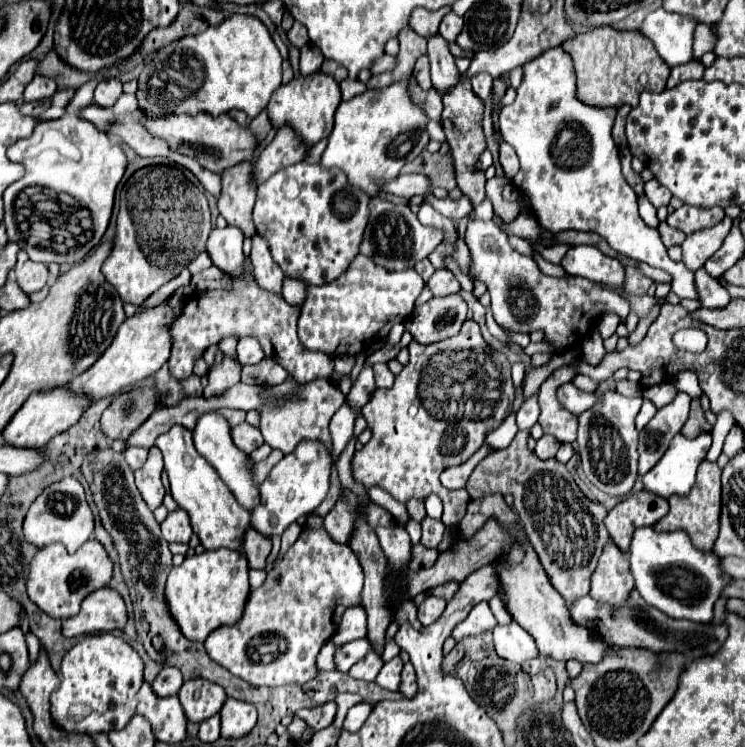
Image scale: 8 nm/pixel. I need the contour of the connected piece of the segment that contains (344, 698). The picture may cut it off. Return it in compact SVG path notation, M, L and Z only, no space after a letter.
M339 694L339 696L335 698L335 702L337 702L337 716L335 716L333 726L337 726L337 728L339 728L339 726L343 724L343 720L345 720L347 710L349 710L351 706L359 704L359 702L361 702L361 698L359 698L359 696L355 696L355 694Z

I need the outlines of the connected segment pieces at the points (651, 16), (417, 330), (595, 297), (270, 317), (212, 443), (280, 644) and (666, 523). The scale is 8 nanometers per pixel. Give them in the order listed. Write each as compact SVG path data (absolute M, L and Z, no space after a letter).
M657 8L645 16L639 26L639 32L643 32L643 36L647 36L655 44L655 50L665 60L665 64L673 68L691 60L695 26L697 22L687 16Z
M459 294L445 298L431 298L419 306L405 322L405 330L411 332L419 344L431 344L459 334L467 316L467 304Z
M471 220L467 224L467 230L465 230L465 244L471 252L471 264L469 264L469 276L471 280L479 280L487 286L489 294L491 294L491 302L493 302L493 316L495 316L495 322L503 328L503 330L509 330L509 332L525 332L525 334L531 334L535 330L541 330L545 332L545 340L557 350L565 350L573 344L577 344L579 340L583 340L595 326L597 322L601 320L601 316L605 314L617 314L617 316L627 316L629 314L629 302L627 298L621 294L621 292L615 292L607 286L599 286L591 280L585 280L585 278L573 278L573 276L567 276L567 278L551 278L551 276L545 276L535 260L531 256L521 256L519 252L515 252L509 242L507 242L507 234L493 222L481 222L481 220Z
M251 272L247 274L251 280L235 280L231 292L225 290L201 292L197 298L191 298L185 304L183 314L171 326L173 350L167 362L171 374L179 380L191 376L193 362L205 352L205 348L219 344L219 340L225 336L235 336L235 338L253 336L261 342L265 356L281 364L295 380L305 384L317 378L331 378L333 358L323 352L311 352L303 348L303 344L297 338L299 308L289 306L281 296L263 290L253 280L253 274Z
M207 412L207 414L199 416L199 420L197 420L195 428L193 428L193 444L201 452L201 456L205 456L207 462L217 470L217 474L229 486L229 490L233 492L233 496L237 498L237 502L243 508L253 510L255 504L259 502L259 490L257 490L257 486L251 480L253 466L249 464L249 456L243 454L239 448L233 446L227 420L221 414L217 414L217 412Z
M309 514L307 516L307 524L311 526L307 532L301 532L299 540L285 552L283 560L267 574L267 580L263 586L255 588L249 592L249 598L247 598L247 604L245 604L245 610L243 610L243 616L239 618L239 622L235 626L221 626L217 628L215 632L211 632L211 636L207 636L205 640L205 648L207 648L207 654L211 656L211 660L215 660L219 666L227 668L231 674L239 676L241 680L247 680L249 684L255 684L255 686L283 686L283 684L305 684L307 680L315 678L317 676L317 666L315 666L315 658L321 650L321 646L335 634L339 622L341 622L341 616L345 612L345 608L349 606L357 606L359 604L359 596L361 596L361 590L363 590L363 570L361 570L361 564L357 560L357 556L351 552L351 548L347 544L335 544L327 534L325 530L321 528L321 522L323 518L315 516L315 514Z
M701 462L699 466L699 482L691 488L687 496L671 496L669 498L669 514L661 518L653 528L657 532L675 532L683 530L691 536L693 544L699 550L711 552L713 544L719 536L719 512L721 512L721 468L715 462Z

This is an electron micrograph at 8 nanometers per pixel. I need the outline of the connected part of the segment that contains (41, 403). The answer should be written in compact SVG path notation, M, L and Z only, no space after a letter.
M55 386L43 392L33 392L27 402L21 406L21 410L13 416L13 420L3 430L3 438L9 446L17 448L41 448L45 446L53 436L59 432L65 432L71 424L79 422L79 416L91 406L91 400L83 394L75 394L69 390L69 386Z

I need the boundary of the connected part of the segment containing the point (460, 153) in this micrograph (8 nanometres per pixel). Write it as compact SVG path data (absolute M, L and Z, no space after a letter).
M461 80L449 94L443 96L443 120L441 120L441 126L443 126L445 138L447 138L447 142L451 146L453 160L455 160L459 190L471 198L473 206L477 206L485 198L485 174L473 170L475 160L487 148L481 120L483 120L483 102L473 94L469 80Z

